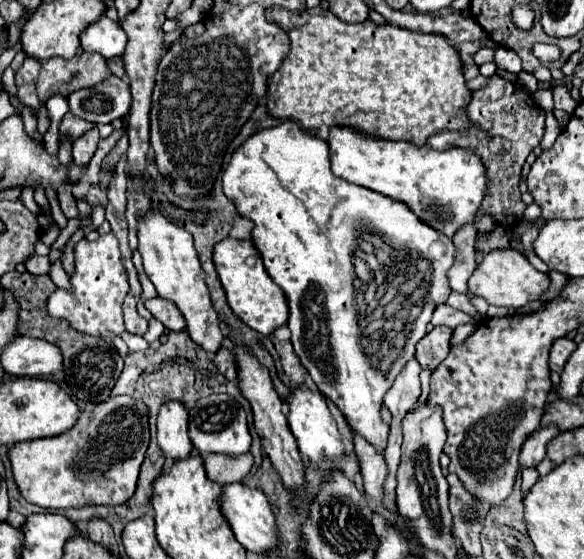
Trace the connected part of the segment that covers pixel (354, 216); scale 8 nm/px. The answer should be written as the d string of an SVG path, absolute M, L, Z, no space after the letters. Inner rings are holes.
M286 120L276 128L250 136L232 154L232 160L222 176L222 188L224 194L236 204L238 214L254 222L252 240L260 256L264 256L264 268L268 276L286 292L290 306L290 342L298 360L308 370L320 394L338 406L348 426L382 454L390 430L390 426L380 418L384 394L390 390L404 364L414 358L416 344L426 334L424 330L430 324L434 308L444 304L450 296L450 286L446 280L446 272L452 266L450 238L416 220L416 216L402 202L336 178L330 170L328 144L300 130L294 120ZM362 226L370 226L376 234L390 240L390 246L404 250L406 254L404 288L390 290L390 300L376 300L376 306L370 298L364 298L364 290L360 290L362 282L358 280L352 262Z

